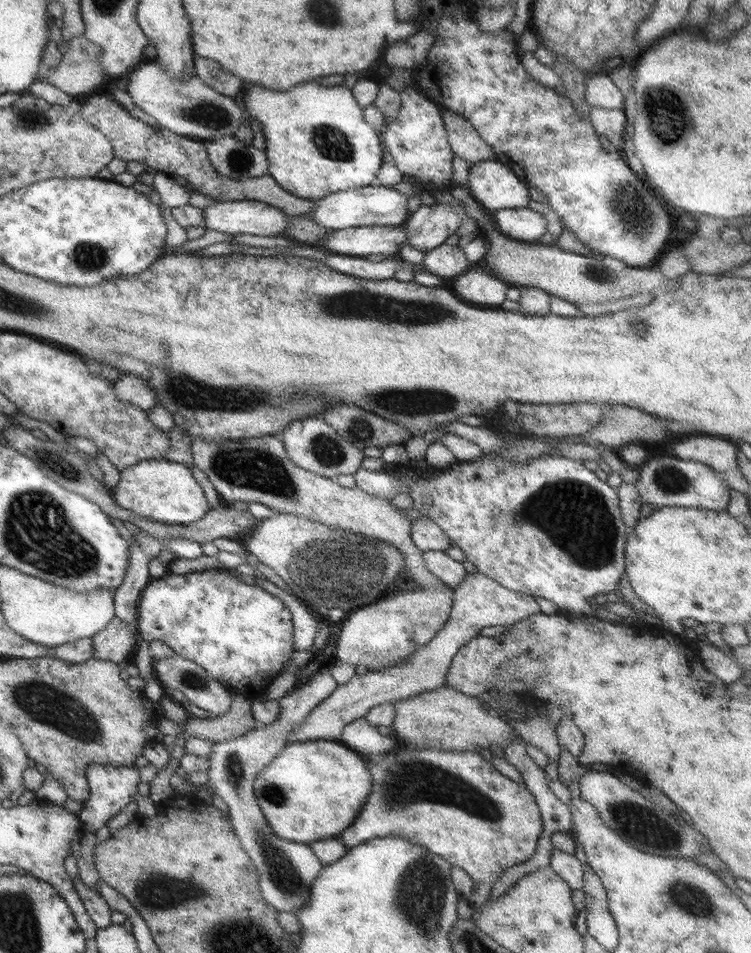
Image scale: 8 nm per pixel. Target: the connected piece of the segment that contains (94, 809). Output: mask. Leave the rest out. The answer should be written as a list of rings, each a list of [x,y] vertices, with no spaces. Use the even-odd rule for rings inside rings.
[[[99,764],[87,766],[86,778],[89,786],[88,798],[83,803],[78,817],[81,819],[82,831],[96,833],[98,828],[107,826],[108,820],[126,808],[138,792],[139,771],[137,767],[109,767]]]

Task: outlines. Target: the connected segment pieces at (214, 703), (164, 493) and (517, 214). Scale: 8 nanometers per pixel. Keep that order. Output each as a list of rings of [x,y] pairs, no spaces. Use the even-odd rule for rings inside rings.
[[[178,654],[153,660],[154,676],[165,688],[181,692],[194,707],[210,713],[210,717],[217,717],[228,712],[231,708],[231,693],[215,678],[212,678],[201,666]]]
[[[151,459],[138,462],[121,473],[112,498],[122,508],[127,508],[144,518],[169,525],[188,525],[196,522],[210,510],[204,490],[191,470],[176,462]]]
[[[503,208],[491,213],[491,220],[494,225],[510,239],[515,241],[522,241],[526,243],[539,242],[540,236],[544,236],[547,230],[546,220],[544,217],[535,210],[524,208]]]

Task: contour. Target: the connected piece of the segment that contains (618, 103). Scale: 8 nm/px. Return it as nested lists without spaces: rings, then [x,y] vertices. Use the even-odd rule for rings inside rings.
[[[608,73],[588,77],[585,83],[585,97],[592,107],[621,110],[624,106],[624,97],[610,80]]]

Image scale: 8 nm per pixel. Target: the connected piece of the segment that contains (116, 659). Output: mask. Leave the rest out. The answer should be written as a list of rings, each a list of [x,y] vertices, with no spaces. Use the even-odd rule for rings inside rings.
[[[115,616],[104,630],[97,632],[91,639],[94,659],[119,664],[136,651],[140,636],[136,628],[131,628]]]

